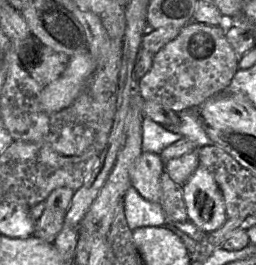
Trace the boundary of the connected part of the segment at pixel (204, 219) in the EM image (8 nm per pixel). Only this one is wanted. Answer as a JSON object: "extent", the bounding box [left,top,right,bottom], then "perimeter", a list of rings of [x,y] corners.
{"extent":[182,165,226,233],"perimeter":[[[199,165],[182,185],[188,221],[205,233],[219,229],[226,221],[222,193],[208,170]]]}

